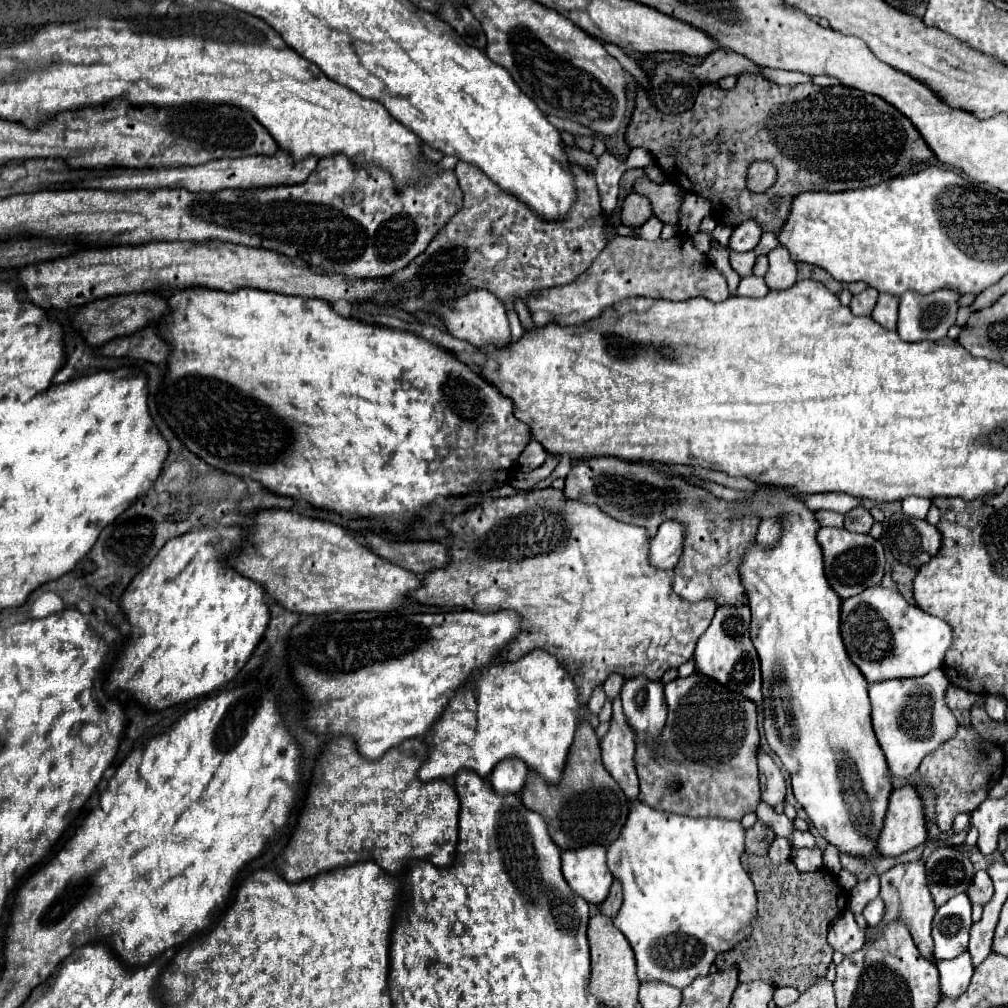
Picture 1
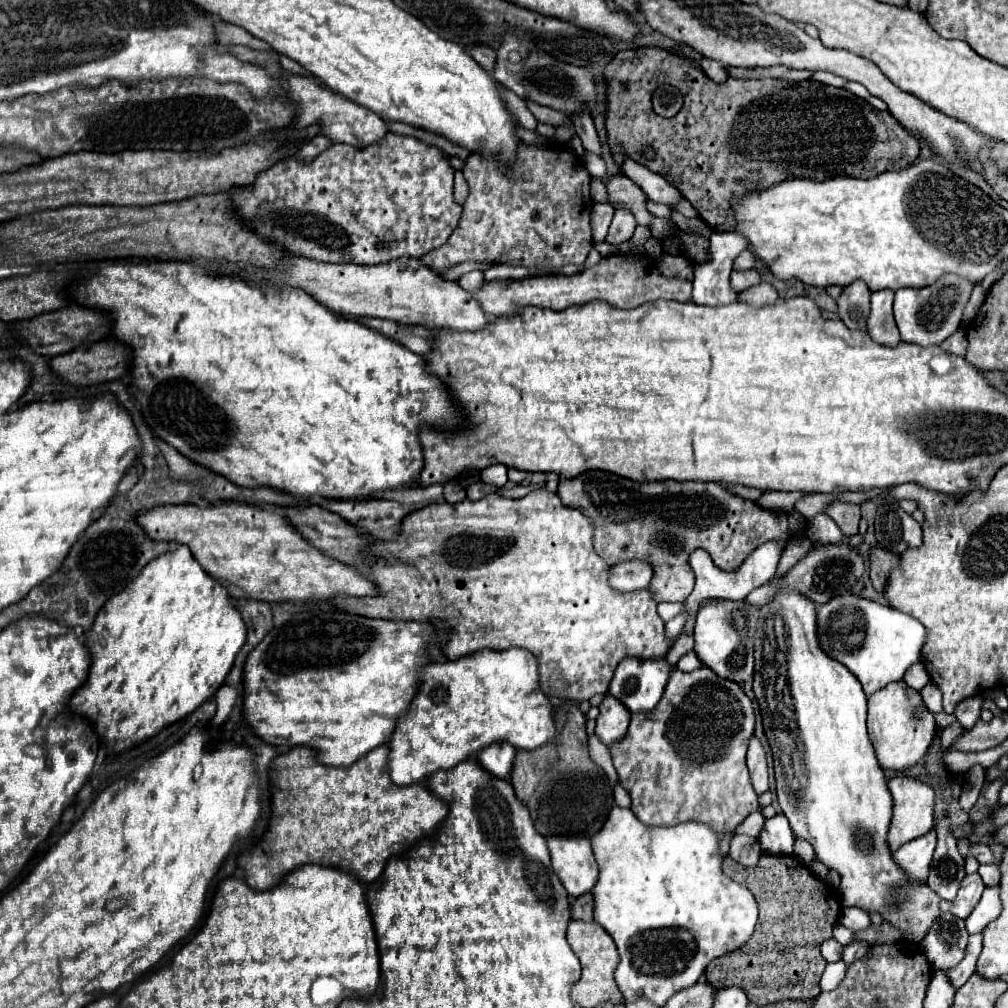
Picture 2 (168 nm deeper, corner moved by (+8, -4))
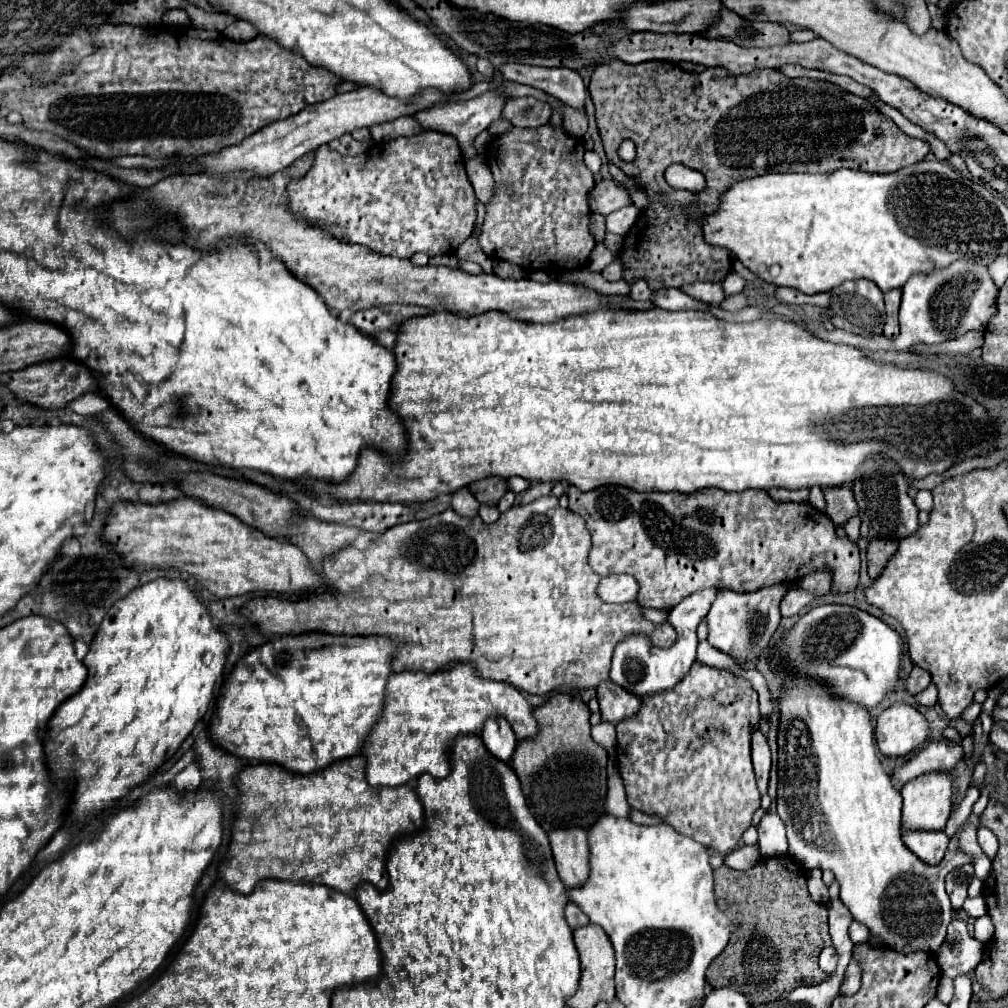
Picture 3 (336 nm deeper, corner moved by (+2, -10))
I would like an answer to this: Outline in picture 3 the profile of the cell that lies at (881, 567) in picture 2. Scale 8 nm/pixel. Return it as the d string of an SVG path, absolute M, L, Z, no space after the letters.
M872 540L868 544L868 574L872 580L876 580L884 572L888 560L896 554L896 550L898 550L898 542L892 540L888 542Z

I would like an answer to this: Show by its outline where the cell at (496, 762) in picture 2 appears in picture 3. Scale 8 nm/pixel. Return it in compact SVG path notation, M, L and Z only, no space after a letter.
M490 718L486 722L486 728L482 728L482 732L480 732L480 738L492 756L510 764L518 740L516 740L510 724L504 718Z

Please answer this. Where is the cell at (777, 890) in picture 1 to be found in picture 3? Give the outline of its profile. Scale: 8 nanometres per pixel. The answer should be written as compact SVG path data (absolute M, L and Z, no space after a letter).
M792 856L778 858L762 858L748 872L736 872L728 866L720 866L714 870L716 880L716 896L720 904L740 902L744 908L744 916L740 928L732 934L726 950L710 964L706 970L706 980L712 988L734 986L738 988L750 1004L764 1004L778 1000L784 992L790 994L798 984L822 984L830 980L830 974L822 972L818 966L818 954L822 948L832 946L828 934L828 908L826 904L818 904L812 900L806 888L806 870Z

